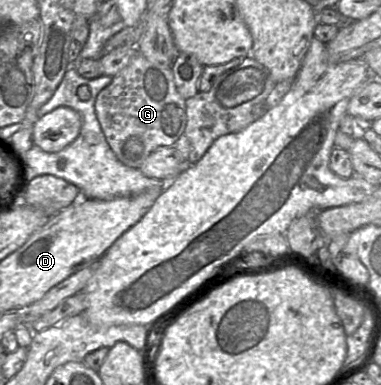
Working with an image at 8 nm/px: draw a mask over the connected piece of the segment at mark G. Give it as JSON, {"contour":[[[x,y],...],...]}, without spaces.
{"contour":[[[136,52],[129,64],[103,88],[95,101],[95,112],[107,143],[124,165],[139,169],[144,160],[157,148],[173,146],[186,127],[186,100],[177,91],[171,65],[152,62]]]}

